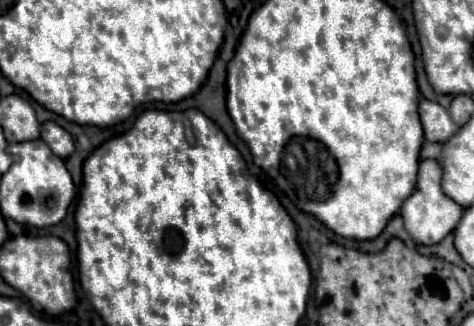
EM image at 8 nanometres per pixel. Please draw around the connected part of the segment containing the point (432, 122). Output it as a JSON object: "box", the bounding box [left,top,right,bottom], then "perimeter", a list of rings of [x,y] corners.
{"box":[419,100,457,142],"perimeter":[[[421,100],[419,102],[419,114],[421,114],[421,124],[425,130],[425,140],[427,142],[447,142],[457,132],[457,124],[451,120],[449,112],[431,100]]]}

